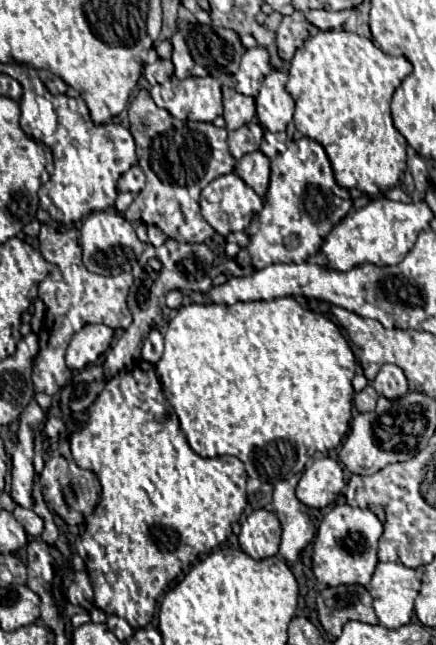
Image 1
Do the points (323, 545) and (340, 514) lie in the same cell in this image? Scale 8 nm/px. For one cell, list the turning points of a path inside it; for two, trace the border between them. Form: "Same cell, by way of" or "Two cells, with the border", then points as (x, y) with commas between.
Same cell, by way of (324, 527)

